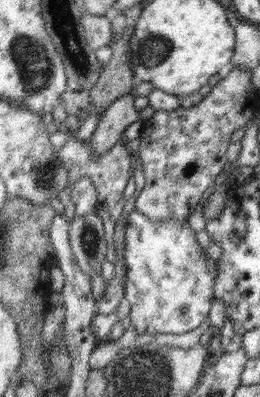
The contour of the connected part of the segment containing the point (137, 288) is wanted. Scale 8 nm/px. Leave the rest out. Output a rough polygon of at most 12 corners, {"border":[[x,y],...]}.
{"border":[[137,210],[114,229],[98,313],[130,303],[145,338],[189,333],[215,300],[216,262],[188,217]]}

